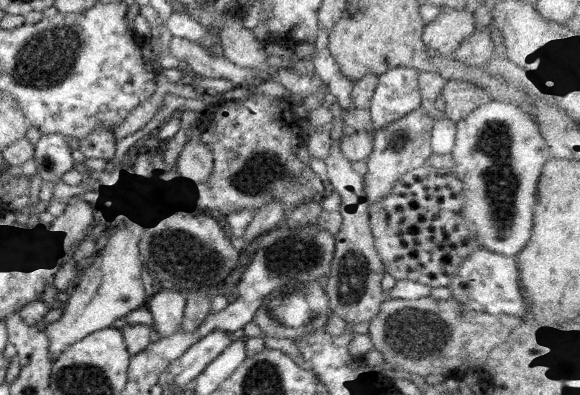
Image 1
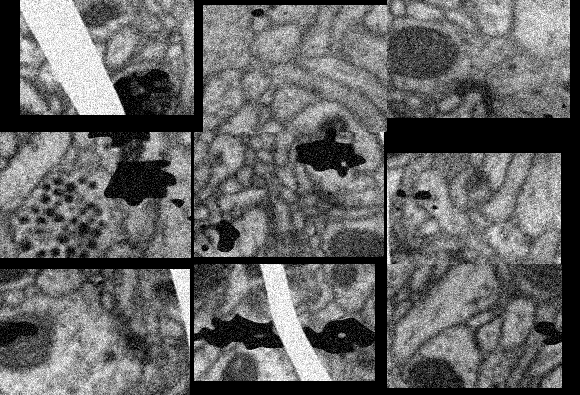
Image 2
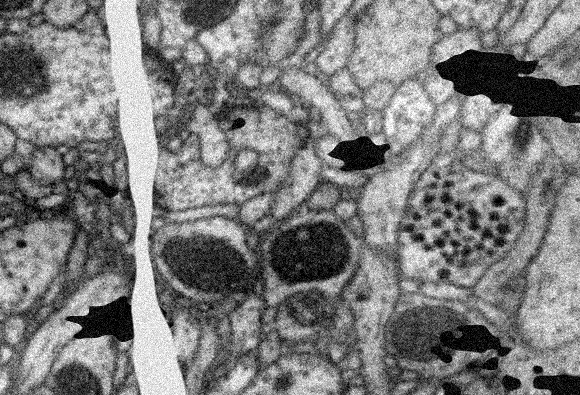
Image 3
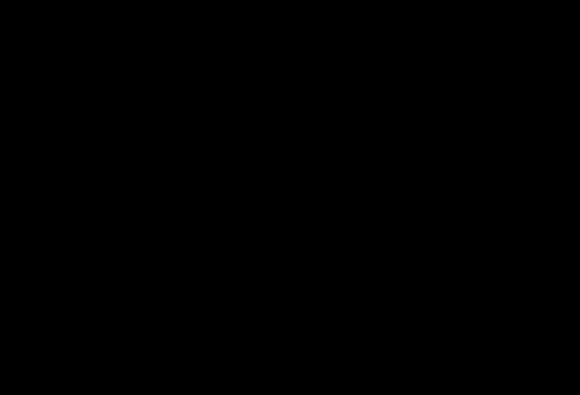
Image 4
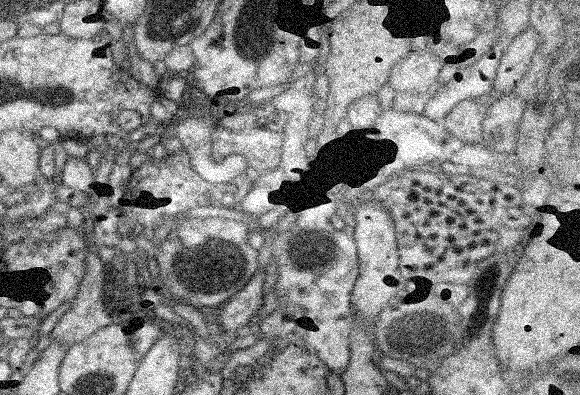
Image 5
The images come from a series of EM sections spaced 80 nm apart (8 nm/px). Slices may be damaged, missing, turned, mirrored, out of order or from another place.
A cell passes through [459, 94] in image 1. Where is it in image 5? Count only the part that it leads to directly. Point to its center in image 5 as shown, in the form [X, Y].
[466, 123]

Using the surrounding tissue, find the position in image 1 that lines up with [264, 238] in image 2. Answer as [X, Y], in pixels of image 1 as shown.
[84, 236]

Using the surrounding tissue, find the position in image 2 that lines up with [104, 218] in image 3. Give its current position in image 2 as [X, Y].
[289, 217]

